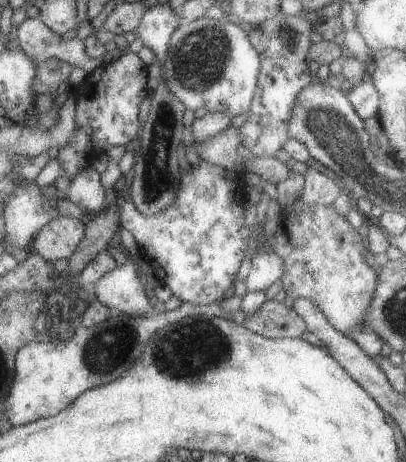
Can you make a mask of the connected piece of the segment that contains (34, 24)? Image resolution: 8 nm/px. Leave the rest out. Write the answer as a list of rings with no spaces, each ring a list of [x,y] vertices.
[[[27,18],[17,28],[17,38],[21,42],[21,48],[35,58],[35,62],[45,60],[63,60],[73,64],[75,68],[87,70],[87,74],[93,74],[97,68],[101,68],[105,62],[95,60],[85,50],[85,40],[73,38],[69,42],[61,40],[57,32],[53,32],[43,20],[39,18]]]

